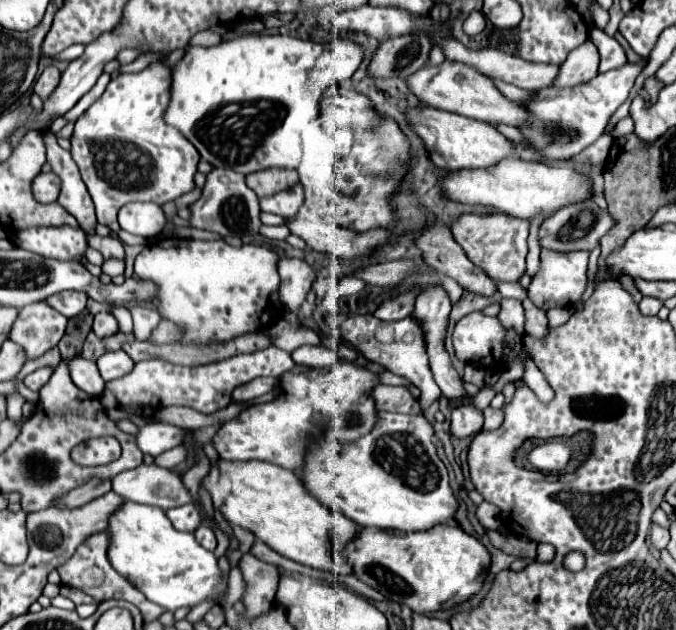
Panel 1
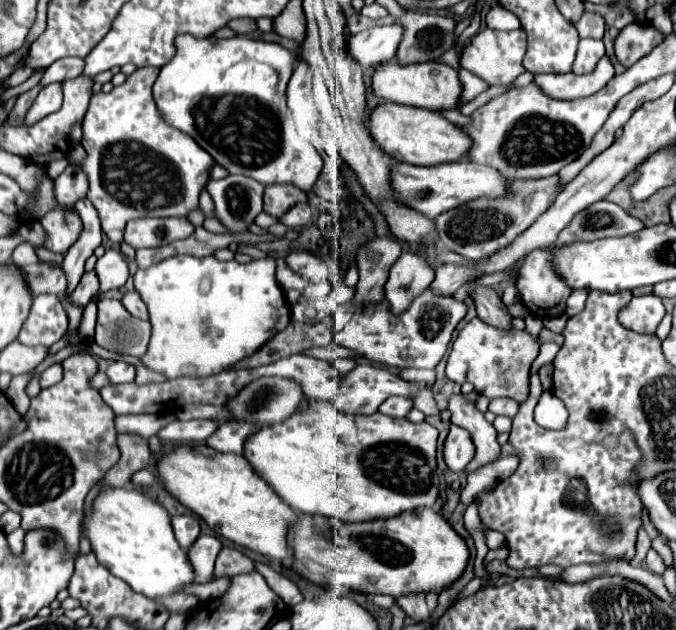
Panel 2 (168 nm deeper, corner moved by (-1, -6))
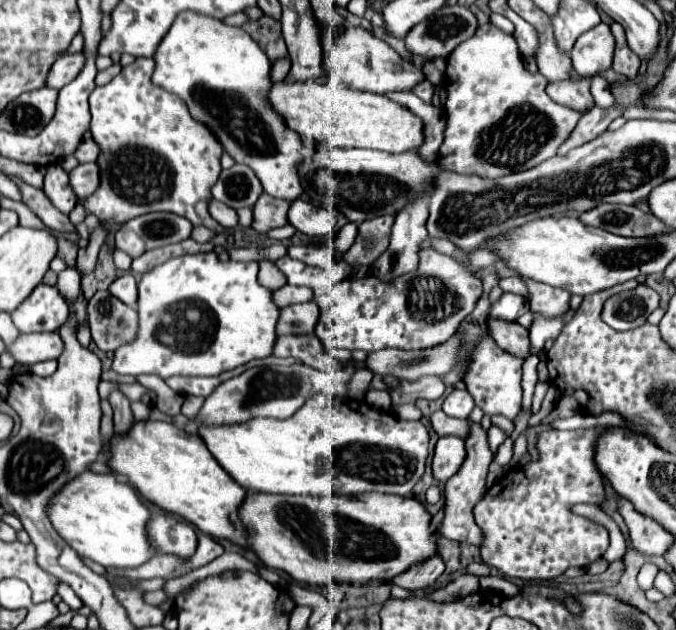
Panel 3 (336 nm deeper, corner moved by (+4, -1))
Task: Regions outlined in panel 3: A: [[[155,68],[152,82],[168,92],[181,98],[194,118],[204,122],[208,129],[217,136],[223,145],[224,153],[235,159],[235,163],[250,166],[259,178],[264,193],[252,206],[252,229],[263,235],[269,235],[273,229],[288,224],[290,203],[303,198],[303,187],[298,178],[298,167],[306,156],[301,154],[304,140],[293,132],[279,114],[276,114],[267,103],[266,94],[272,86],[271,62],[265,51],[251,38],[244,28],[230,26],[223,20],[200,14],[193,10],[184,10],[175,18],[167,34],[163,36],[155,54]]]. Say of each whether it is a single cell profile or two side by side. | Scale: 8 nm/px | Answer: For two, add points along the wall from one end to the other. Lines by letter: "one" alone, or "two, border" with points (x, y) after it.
A: two, border (264, 193), (266, 192), (273, 197), (290, 202)

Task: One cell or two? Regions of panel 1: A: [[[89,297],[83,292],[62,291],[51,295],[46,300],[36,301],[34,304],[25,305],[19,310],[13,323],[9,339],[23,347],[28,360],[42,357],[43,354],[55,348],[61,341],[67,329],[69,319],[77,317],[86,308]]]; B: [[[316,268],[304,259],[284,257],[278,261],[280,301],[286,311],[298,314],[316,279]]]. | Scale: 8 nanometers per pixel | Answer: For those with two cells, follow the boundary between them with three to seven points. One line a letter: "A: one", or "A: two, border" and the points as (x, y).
A: two, border (46, 300), (51, 307), (69, 318)
B: one

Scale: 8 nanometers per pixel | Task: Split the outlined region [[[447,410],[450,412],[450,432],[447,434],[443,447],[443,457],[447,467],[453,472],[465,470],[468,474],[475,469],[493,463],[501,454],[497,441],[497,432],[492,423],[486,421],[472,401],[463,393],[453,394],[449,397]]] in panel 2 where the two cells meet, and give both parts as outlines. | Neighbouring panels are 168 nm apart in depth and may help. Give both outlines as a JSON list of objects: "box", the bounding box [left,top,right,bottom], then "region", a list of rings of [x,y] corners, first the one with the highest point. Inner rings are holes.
[{"box":[447,394,501,474],"region":[[[453,394],[449,397],[447,410],[451,414],[451,424],[468,430],[476,446],[474,460],[468,464],[465,471],[470,474],[487,463],[493,463],[501,454],[501,444],[498,444],[494,425],[486,421],[485,415],[477,409],[476,402],[466,394]]]},{"box":[443,424,476,472],"region":[[[451,424],[449,431],[443,447],[444,461],[453,472],[466,470],[476,453],[472,436],[468,430],[458,425]]]}]

